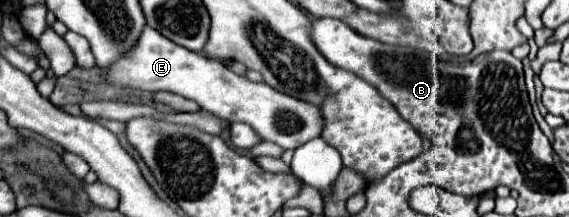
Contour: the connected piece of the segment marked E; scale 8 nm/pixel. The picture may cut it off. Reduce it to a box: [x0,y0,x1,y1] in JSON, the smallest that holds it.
[105,28,325,150]

